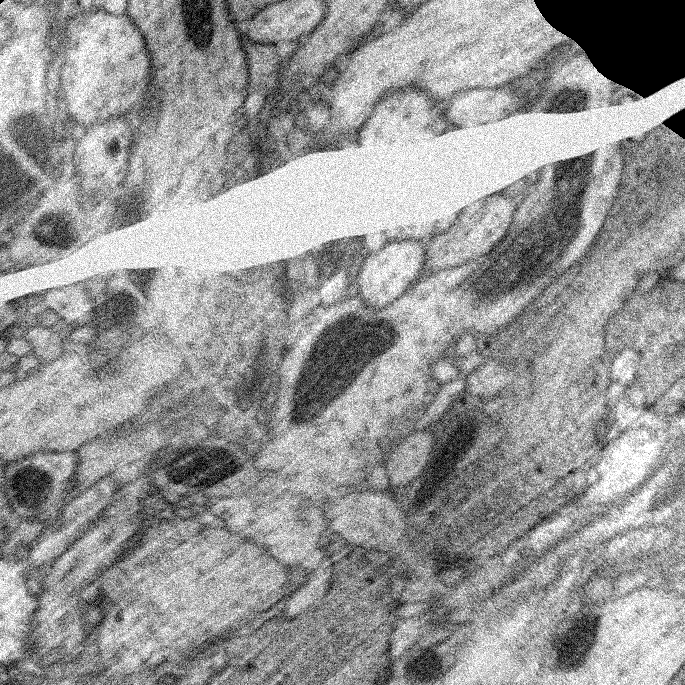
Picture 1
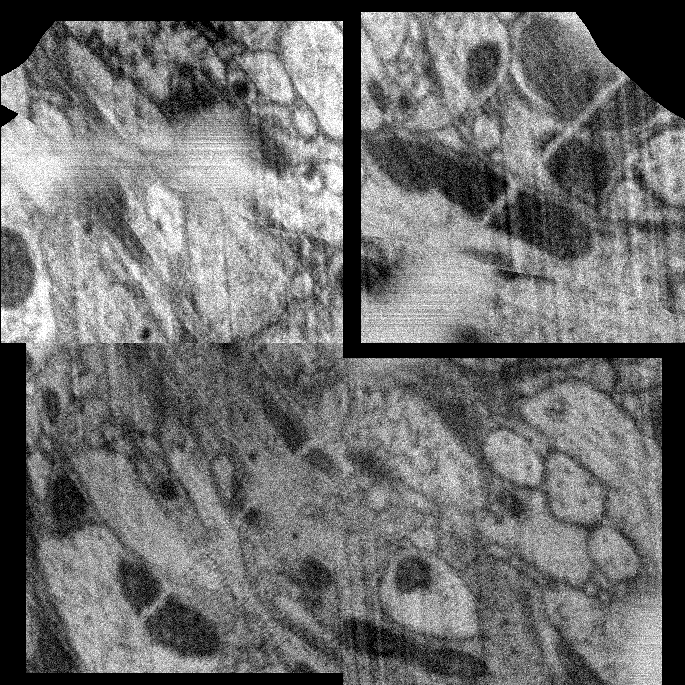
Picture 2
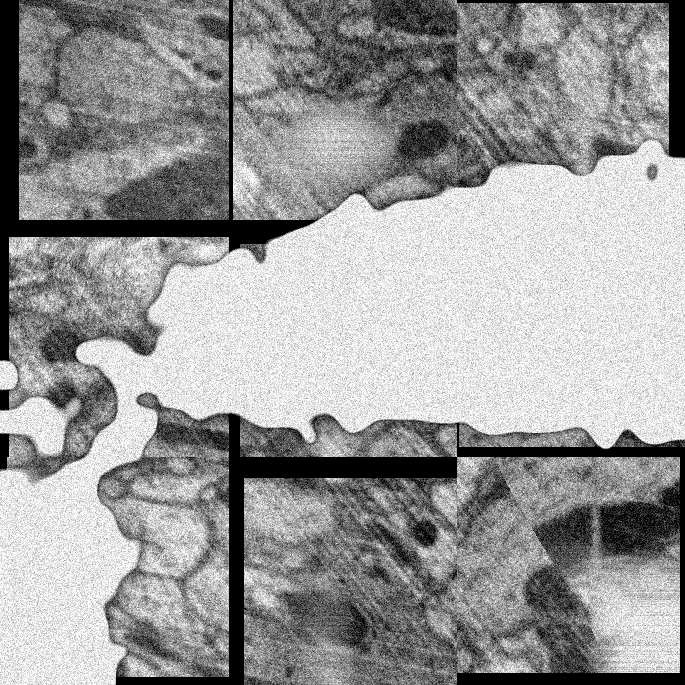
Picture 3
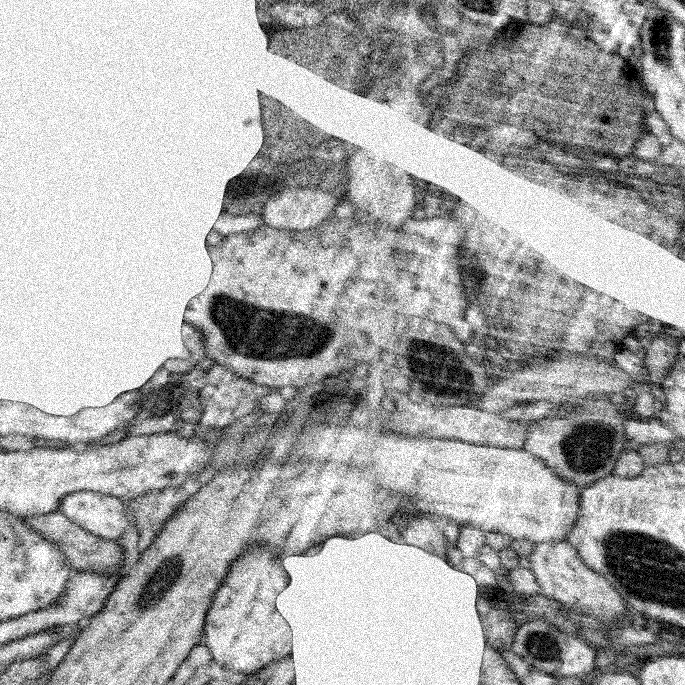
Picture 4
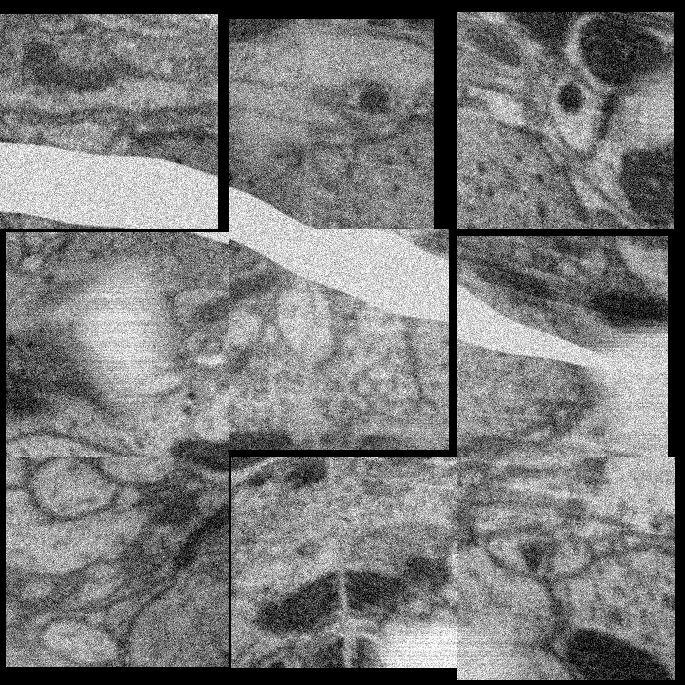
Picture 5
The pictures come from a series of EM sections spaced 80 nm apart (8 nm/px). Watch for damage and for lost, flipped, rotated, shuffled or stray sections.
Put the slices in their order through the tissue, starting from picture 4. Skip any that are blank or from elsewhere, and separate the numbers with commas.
4, 1, 5, 2, 3

